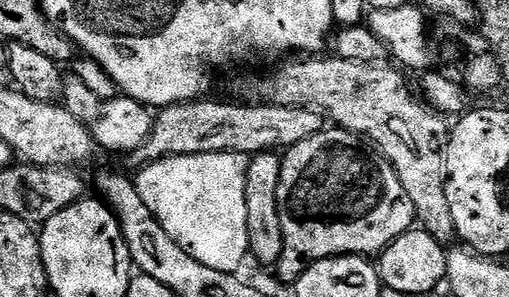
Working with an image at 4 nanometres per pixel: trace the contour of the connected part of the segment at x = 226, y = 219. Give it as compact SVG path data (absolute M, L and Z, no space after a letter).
M211 153L210 155L178 155L150 161L135 174L134 180L146 207L166 227L166 235L182 247L182 251L194 255L198 263L214 267L214 271L236 273L239 265L249 260L248 215L246 205L246 175L249 158L242 153Z

